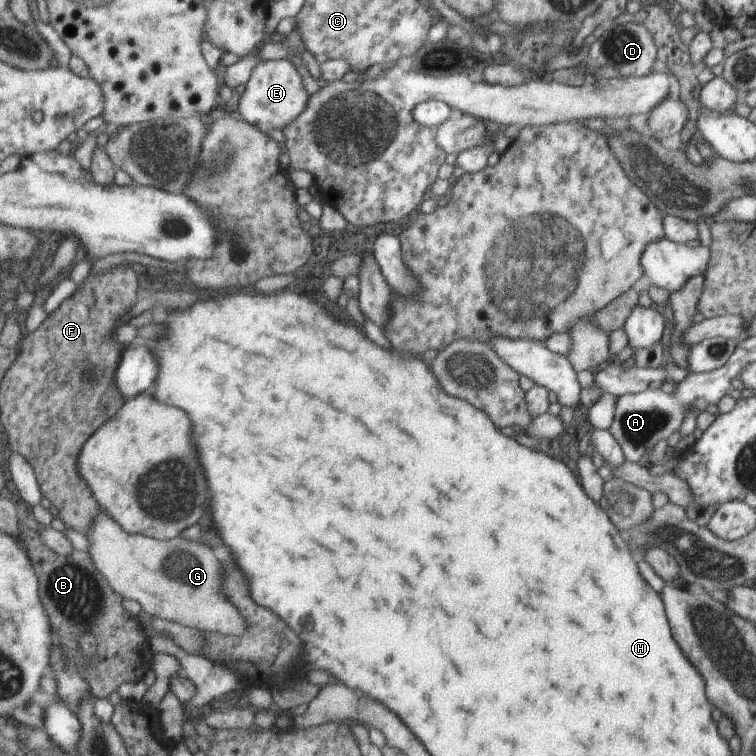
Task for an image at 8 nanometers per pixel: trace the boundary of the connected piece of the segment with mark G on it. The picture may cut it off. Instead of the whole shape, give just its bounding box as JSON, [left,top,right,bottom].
[87,513,246,636]

